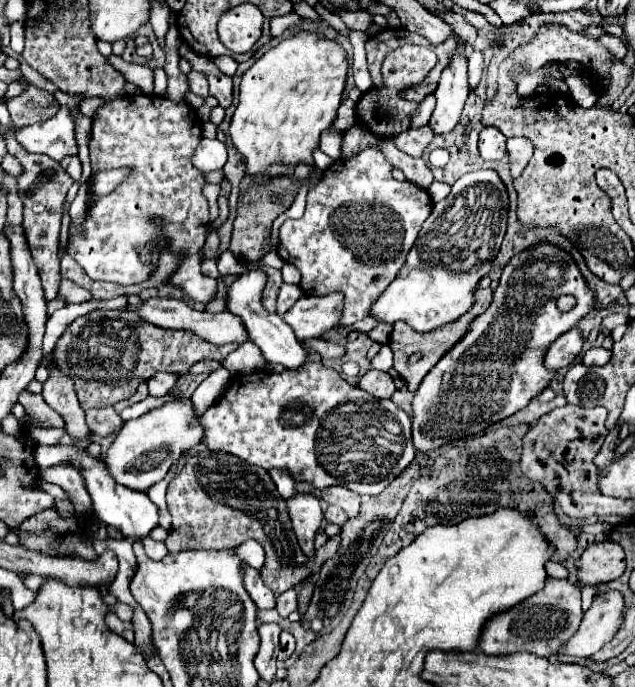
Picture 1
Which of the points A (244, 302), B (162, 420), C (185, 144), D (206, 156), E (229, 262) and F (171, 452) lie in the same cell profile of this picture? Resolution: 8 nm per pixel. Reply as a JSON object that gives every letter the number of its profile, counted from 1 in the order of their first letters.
{"A":1,"B":2,"C":3,"D":4,"E":5,"F":2}

